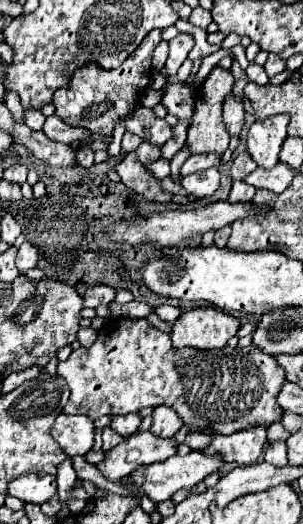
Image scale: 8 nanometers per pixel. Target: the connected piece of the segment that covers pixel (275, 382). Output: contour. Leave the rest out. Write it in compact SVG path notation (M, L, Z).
M115 319L115 321L109 321L101 327L99 335L97 335L97 341L91 345L91 347L79 347L77 351L73 351L69 355L67 361L61 361L57 365L57 375L61 375L71 391L71 397L67 401L67 405L63 407L63 413L81 413L81 415L87 415L91 417L93 421L99 419L101 415L127 415L127 413L137 413L145 407L157 407L157 405L167 405L167 407L173 407L175 413L181 417L181 421L189 427L189 431L201 431L201 433L209 433L209 435L231 435L231 433L237 433L237 431L243 431L247 427L259 427L259 425L271 425L271 423L279 423L281 421L281 407L277 405L277 391L281 389L281 383L285 379L285 373L277 367L277 361L275 357L271 355L265 355L263 351L259 351L255 345L249 345L245 349L241 347L223 347L223 349L211 349L211 351L201 351L201 349L175 349L171 345L171 335L165 333L165 331L159 331L153 323L149 323L147 319Z

